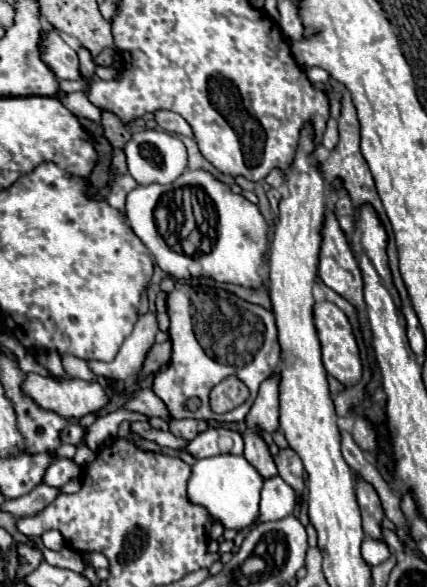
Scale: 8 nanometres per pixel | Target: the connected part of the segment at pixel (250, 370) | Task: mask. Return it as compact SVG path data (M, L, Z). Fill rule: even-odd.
M182 281L174 283L166 305L170 317L168 335L172 339L172 359L166 369L156 373L152 391L168 405L176 419L214 419L218 423L244 421L256 399L260 383L276 371L280 361L278 331L272 311L252 305L224 289L202 291ZM230 375L238 377L250 389L250 397L236 409L218 415L210 409L208 395L214 385ZM190 397L200 397L202 401L200 409L194 413L186 409L186 401Z

